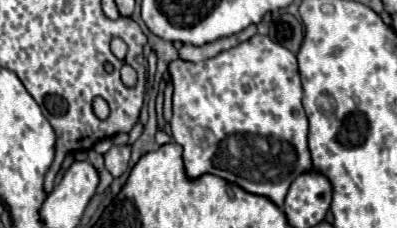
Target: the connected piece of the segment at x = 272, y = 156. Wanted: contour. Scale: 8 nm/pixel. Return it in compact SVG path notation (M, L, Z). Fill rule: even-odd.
M255 34L251 40L221 52L211 60L191 64L187 60L169 62L173 82L173 140L183 146L183 160L189 178L217 174L239 184L251 194L271 198L279 208L293 180L313 170L307 148L307 116L301 106L301 78L293 52L275 44L267 36Z

